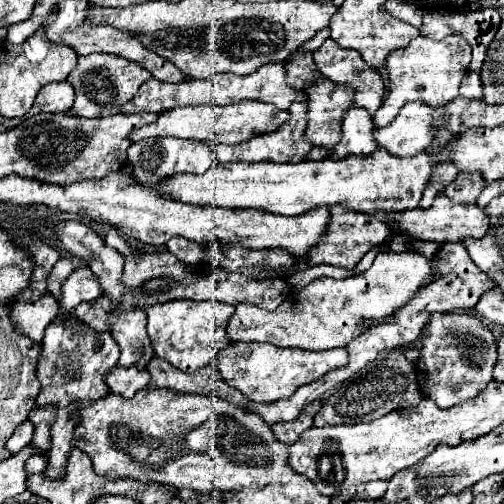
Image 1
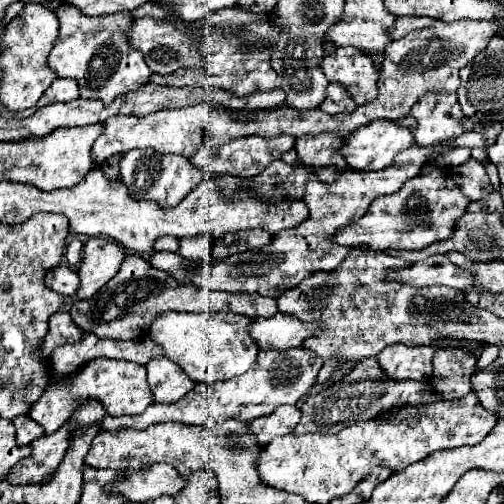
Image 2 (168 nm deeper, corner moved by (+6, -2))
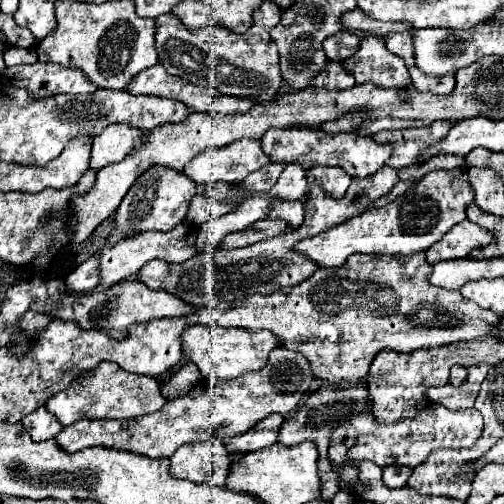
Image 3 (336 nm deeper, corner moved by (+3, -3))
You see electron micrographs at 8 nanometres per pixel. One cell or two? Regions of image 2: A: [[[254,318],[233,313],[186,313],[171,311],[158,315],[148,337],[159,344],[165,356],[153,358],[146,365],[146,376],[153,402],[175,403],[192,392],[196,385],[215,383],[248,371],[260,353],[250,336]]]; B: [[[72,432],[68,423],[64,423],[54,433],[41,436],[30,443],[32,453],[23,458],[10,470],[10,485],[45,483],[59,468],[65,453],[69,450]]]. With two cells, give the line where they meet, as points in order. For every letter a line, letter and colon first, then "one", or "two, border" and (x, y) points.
A: two, border (165, 356), (173, 360), (197, 384)
B: one

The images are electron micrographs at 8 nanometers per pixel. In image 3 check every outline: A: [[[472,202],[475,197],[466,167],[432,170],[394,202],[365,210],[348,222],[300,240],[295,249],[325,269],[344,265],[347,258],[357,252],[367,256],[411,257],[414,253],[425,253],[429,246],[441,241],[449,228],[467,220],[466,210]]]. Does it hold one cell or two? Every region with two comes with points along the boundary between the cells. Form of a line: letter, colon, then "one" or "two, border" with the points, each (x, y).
A: one

